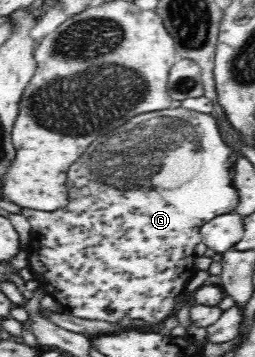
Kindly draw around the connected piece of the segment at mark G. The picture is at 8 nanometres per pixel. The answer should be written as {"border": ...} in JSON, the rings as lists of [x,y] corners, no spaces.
{"border":[[[182,106],[177,108],[171,108],[161,111],[153,111],[152,113],[140,114],[136,117],[132,117],[130,121],[127,121],[124,125],[117,127],[114,131],[111,132],[112,135],[108,135],[106,139],[96,139],[92,145],[89,145],[86,151],[70,166],[67,173],[66,185],[68,188],[68,203],[63,208],[57,209],[56,211],[40,211],[32,208],[24,208],[22,214],[24,214],[31,226],[31,239],[29,248],[27,248],[28,253],[28,263],[30,268],[34,273],[34,277],[37,283],[44,289],[47,295],[54,297],[58,301],[59,305],[64,311],[68,314],[77,317],[78,319],[87,319],[88,321],[107,321],[108,323],[117,323],[117,322],[128,322],[130,320],[138,320],[141,323],[158,323],[159,321],[164,321],[169,316],[172,316],[180,308],[180,305],[175,300],[176,297],[182,294],[184,286],[197,272],[196,264],[194,264],[194,259],[197,258],[196,245],[203,241],[202,236],[200,235],[201,228],[209,223],[214,217],[222,215],[225,213],[232,213],[235,211],[236,207],[239,204],[239,195],[234,187],[234,147],[230,147],[230,143],[226,143],[226,133],[224,133],[222,127],[218,127],[218,118],[214,114],[204,114],[199,113],[194,110],[186,109]]]}

